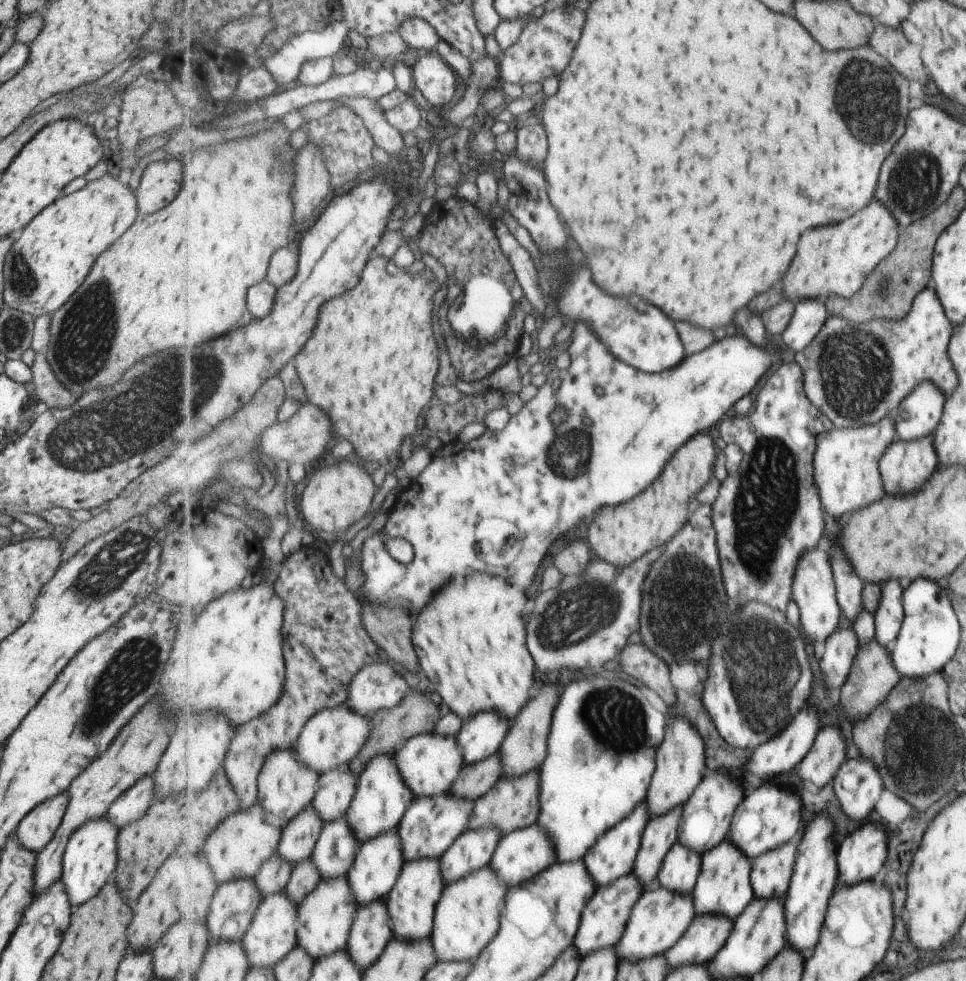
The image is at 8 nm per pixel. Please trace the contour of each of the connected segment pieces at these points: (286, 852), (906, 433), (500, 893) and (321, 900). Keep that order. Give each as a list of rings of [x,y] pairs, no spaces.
[[[310,805],[283,828],[277,853],[297,866],[312,856],[323,827],[322,816]]]
[[[930,380],[918,382],[904,396],[893,417],[895,438],[908,441],[919,437],[932,438],[939,422],[945,394]]]
[[[491,864],[478,871],[465,875],[458,881],[447,884],[434,916],[432,941],[439,961],[473,961],[486,950],[487,945],[498,935],[502,926],[502,910],[506,907],[509,888],[505,881],[495,872]]]
[[[346,875],[322,879],[318,887],[300,904],[299,946],[303,947],[315,960],[347,949],[350,932],[360,907],[360,902],[356,899]]]

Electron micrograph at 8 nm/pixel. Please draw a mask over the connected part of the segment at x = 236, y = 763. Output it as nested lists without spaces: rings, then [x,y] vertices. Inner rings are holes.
[[[315,545],[304,546],[299,552],[284,559],[282,569],[279,572],[276,591],[286,602],[283,632],[286,642],[284,652],[286,658],[286,688],[278,700],[267,712],[256,716],[248,723],[236,728],[231,748],[229,748],[225,770],[231,784],[236,788],[242,798],[241,809],[248,809],[258,802],[258,780],[267,757],[277,749],[291,749],[302,735],[307,722],[319,711],[333,708],[347,702],[350,695],[350,684],[354,682],[354,676],[363,667],[380,660],[381,647],[367,634],[361,618],[361,602],[353,596],[353,592],[345,586],[344,577],[335,576],[331,562],[327,554]]]

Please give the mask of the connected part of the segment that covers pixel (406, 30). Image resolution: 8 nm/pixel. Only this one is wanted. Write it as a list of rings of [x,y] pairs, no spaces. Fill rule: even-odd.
[[[419,17],[406,20],[399,27],[398,33],[412,50],[423,48],[428,52],[436,52],[442,39],[432,24]]]

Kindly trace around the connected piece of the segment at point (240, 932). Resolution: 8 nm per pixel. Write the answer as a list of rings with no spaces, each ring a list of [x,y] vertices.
[[[235,879],[221,884],[206,918],[212,940],[242,940],[263,902],[255,879]]]

